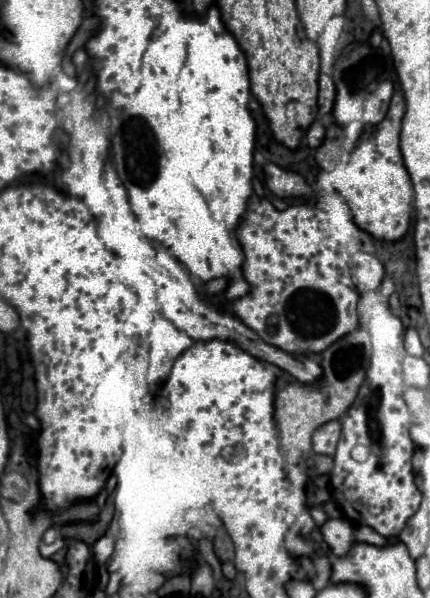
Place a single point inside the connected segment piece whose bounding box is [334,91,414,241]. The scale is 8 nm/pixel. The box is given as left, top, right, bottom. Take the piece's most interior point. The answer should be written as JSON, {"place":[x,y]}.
{"place":[372,179]}

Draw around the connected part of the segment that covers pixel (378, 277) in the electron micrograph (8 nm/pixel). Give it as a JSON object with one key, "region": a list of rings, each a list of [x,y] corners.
{"region":[[[366,253],[354,255],[354,281],[360,293],[380,287],[384,279],[384,267],[380,265],[380,261],[376,265],[376,261],[378,261],[376,257]]]}

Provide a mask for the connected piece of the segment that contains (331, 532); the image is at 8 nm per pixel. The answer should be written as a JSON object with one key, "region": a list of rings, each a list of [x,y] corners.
{"region":[[[340,517],[340,519],[328,519],[322,525],[320,531],[322,531],[324,541],[330,547],[332,555],[336,555],[336,557],[348,555],[350,549],[354,547],[354,543],[356,543],[354,529],[352,529],[352,525],[344,517]]]}

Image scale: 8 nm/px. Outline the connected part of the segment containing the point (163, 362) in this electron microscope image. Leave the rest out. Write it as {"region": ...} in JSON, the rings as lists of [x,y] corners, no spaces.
{"region":[[[160,317],[150,331],[148,383],[154,387],[164,385],[176,357],[180,357],[180,353],[184,353],[192,343],[194,341],[184,331],[178,331],[168,319]]]}

